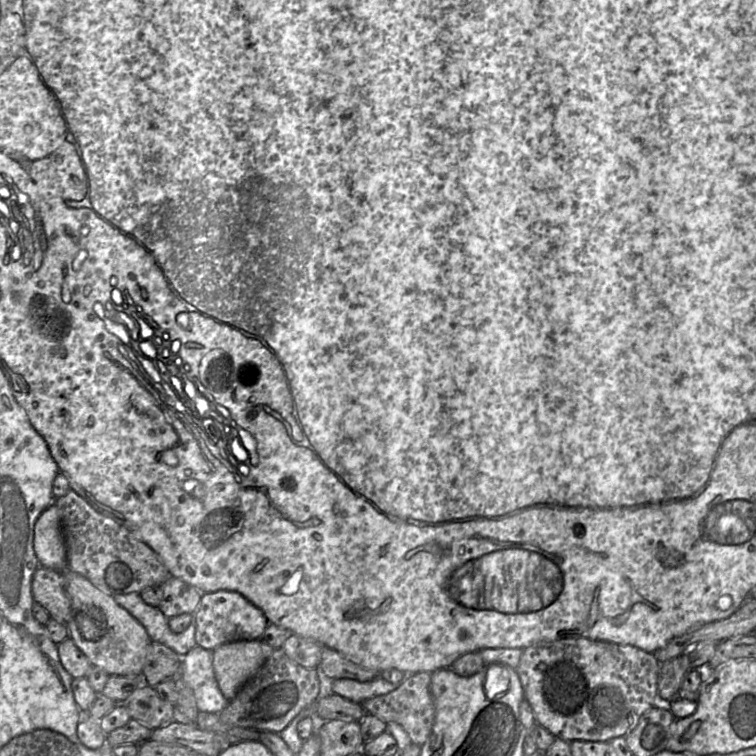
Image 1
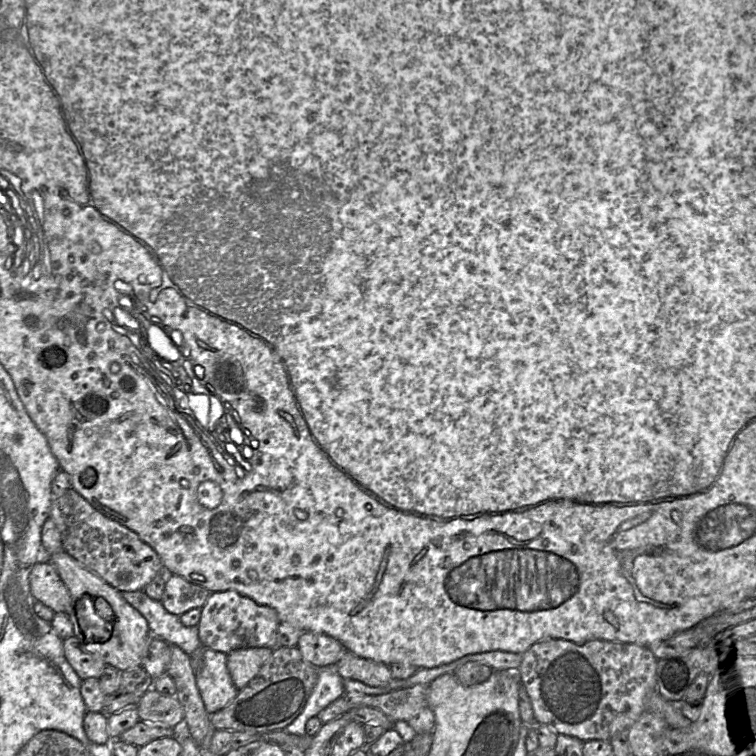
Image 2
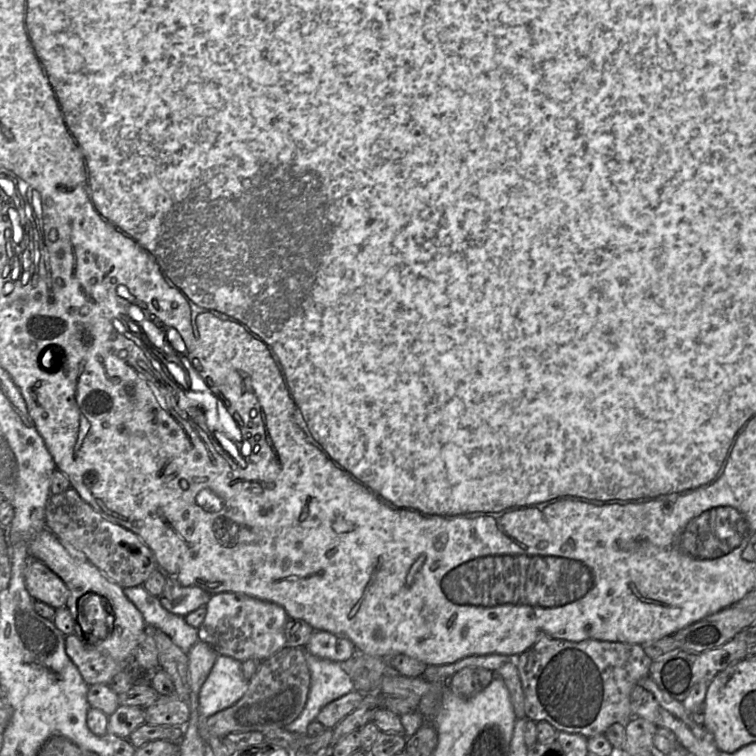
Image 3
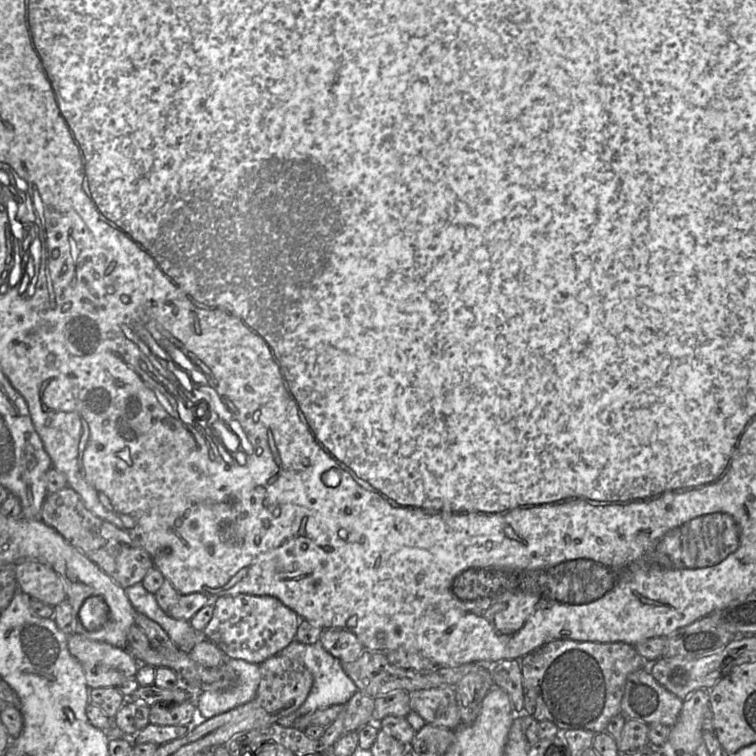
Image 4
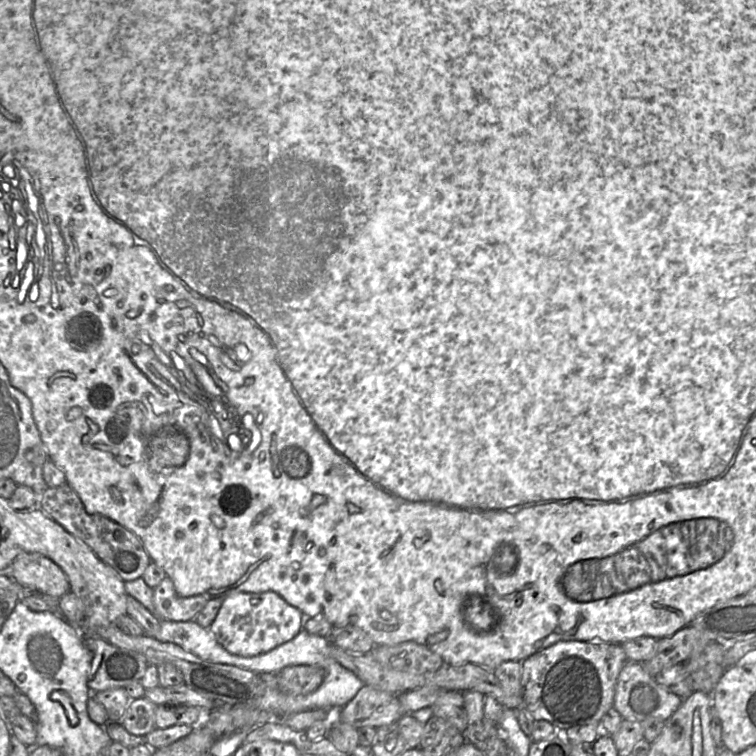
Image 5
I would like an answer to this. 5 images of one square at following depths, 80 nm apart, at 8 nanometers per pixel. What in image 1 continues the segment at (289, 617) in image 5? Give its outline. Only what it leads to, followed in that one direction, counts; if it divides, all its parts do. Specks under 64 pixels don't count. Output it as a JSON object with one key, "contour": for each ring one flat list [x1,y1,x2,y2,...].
{"contour":[[235,591,204,593,193,616,196,644,210,651,228,642,261,639,268,625,263,611]]}

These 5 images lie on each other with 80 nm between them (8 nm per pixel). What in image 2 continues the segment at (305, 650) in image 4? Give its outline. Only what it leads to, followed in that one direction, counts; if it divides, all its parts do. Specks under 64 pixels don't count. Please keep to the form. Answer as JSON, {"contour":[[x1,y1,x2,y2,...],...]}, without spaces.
{"contour":[[325,666,318,669,317,683,309,696,301,713,283,730,299,736,306,735,306,722,330,703,345,693,344,679,334,666]]}

